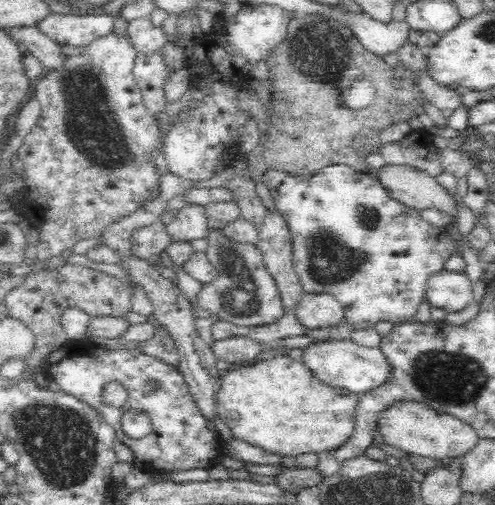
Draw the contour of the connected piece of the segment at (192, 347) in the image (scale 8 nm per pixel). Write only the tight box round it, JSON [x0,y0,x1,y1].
[118,256,220,418]

